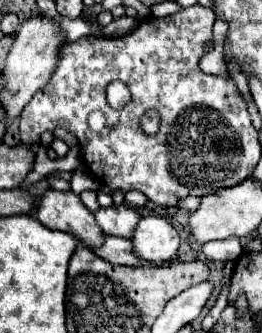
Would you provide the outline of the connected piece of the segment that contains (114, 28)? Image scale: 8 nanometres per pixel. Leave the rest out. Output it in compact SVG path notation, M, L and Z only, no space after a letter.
M124 16L118 19L114 19L109 25L103 27L103 35L126 35L130 33L134 27L136 27L136 19Z

